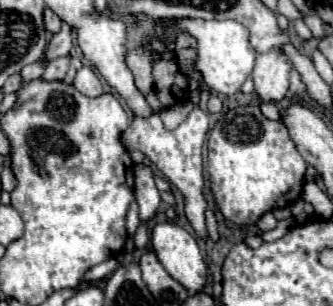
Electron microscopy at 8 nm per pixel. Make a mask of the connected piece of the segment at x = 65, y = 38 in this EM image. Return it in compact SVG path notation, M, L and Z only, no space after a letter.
M62 22L62 28L58 34L52 36L50 44L48 44L48 50L46 50L46 58L48 60L54 60L58 56L66 56L72 48L72 36L74 36L74 28L72 24L68 22Z

